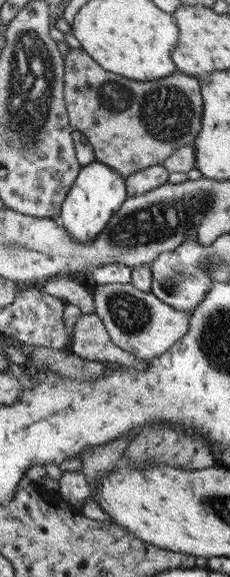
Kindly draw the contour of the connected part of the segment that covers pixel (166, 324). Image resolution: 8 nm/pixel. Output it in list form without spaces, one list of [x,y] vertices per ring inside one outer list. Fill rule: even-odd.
[[[130,282],[125,284],[97,284],[91,293],[93,313],[101,320],[111,342],[130,352],[137,359],[147,360],[167,352],[186,332],[189,313],[177,312],[151,292],[141,292]]]

